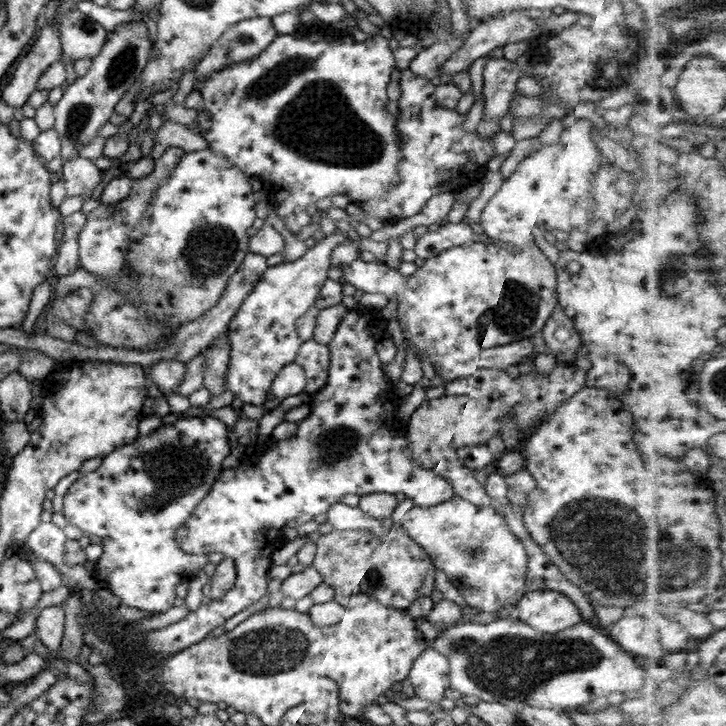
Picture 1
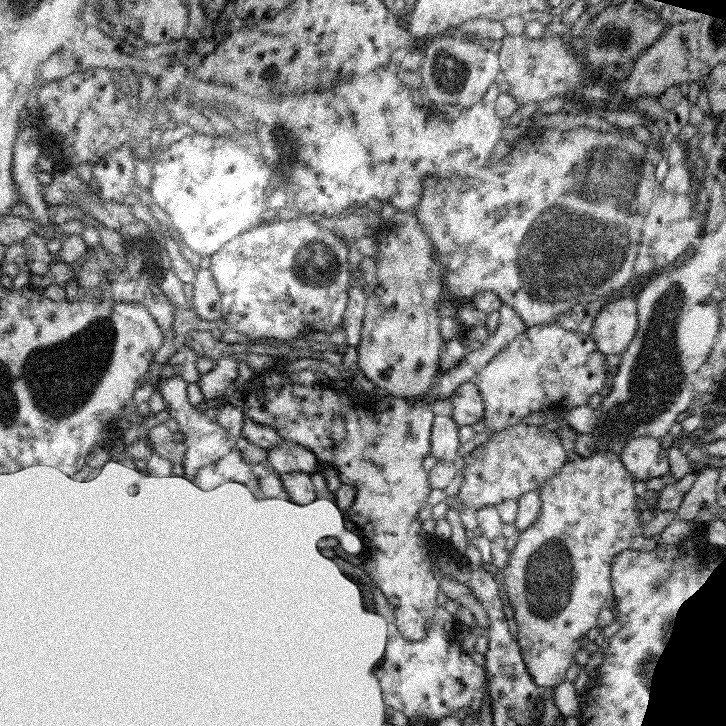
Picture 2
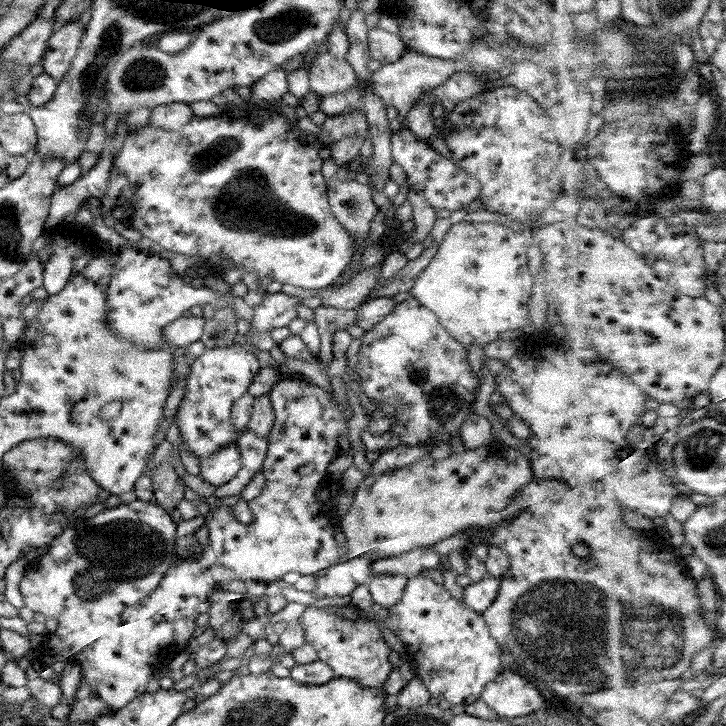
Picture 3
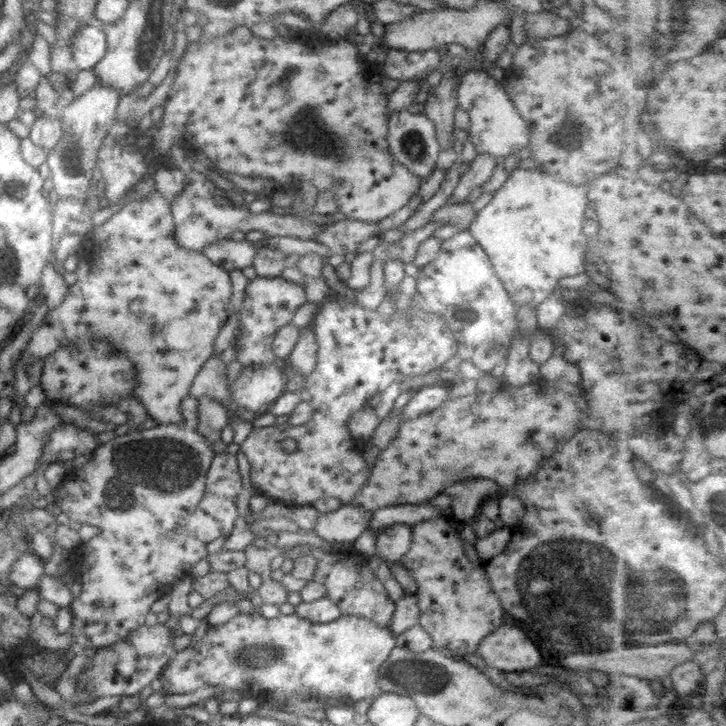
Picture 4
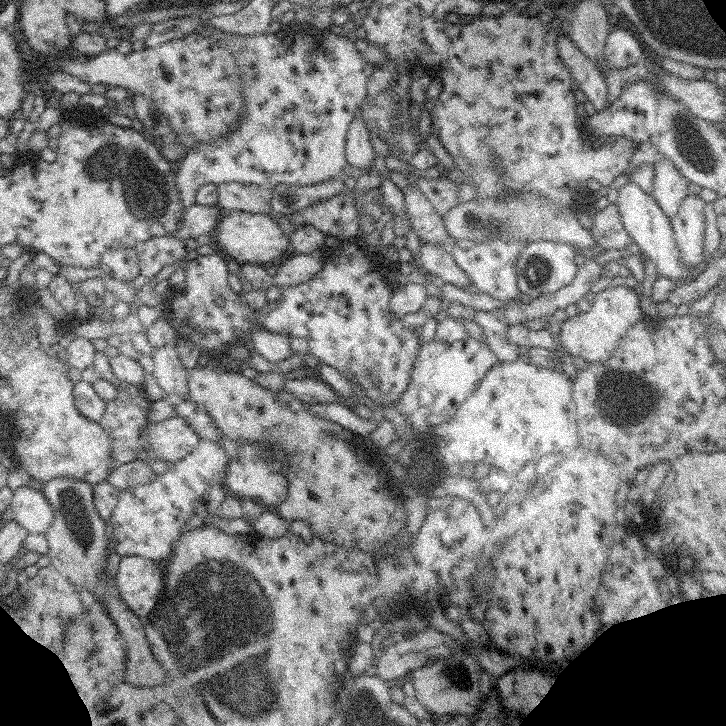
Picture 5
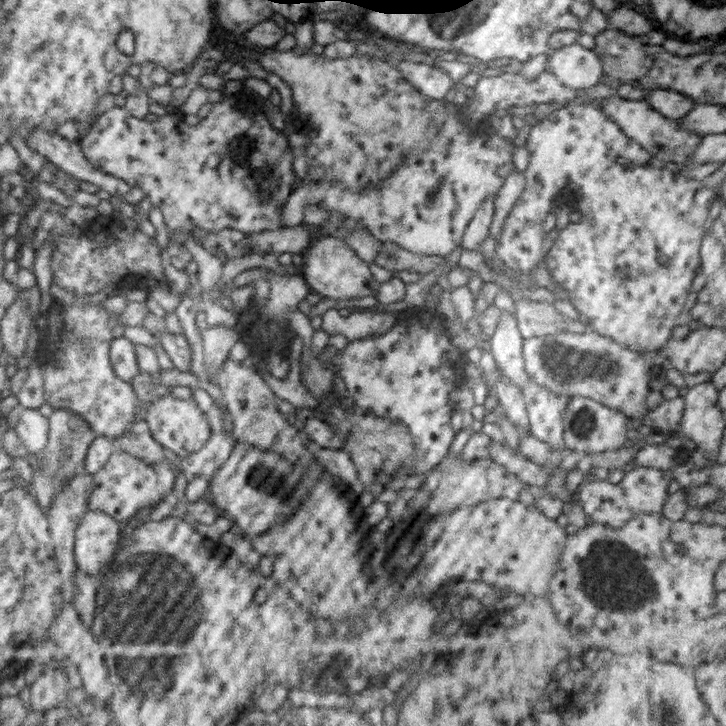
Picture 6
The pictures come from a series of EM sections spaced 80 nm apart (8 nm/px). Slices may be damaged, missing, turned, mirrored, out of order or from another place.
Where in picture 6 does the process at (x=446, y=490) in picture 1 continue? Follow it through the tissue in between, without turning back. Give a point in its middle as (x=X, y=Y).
(x=178, y=424)

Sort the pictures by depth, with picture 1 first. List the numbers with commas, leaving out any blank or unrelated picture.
1, 2, 3, 4, 5, 6

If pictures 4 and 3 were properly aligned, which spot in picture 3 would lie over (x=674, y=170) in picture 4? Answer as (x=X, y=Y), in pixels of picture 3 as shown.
(x=615, y=216)

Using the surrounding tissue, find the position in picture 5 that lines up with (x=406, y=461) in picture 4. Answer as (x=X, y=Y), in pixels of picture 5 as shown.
(x=259, y=407)

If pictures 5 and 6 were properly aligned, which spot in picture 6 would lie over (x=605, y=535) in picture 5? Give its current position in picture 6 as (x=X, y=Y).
(x=539, y=692)

